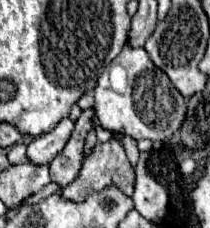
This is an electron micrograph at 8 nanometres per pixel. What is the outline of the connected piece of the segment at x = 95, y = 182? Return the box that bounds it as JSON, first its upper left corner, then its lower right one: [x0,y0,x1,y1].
[60,133,134,201]

